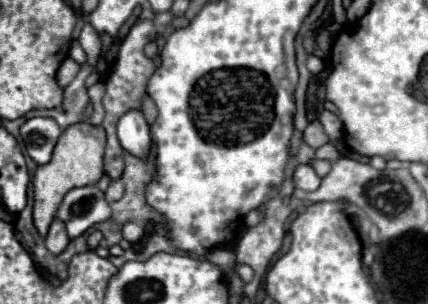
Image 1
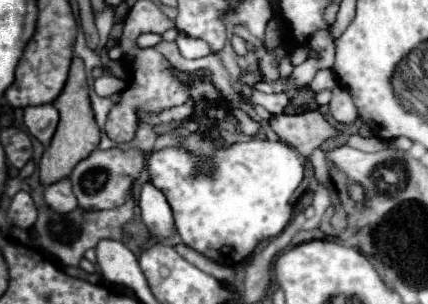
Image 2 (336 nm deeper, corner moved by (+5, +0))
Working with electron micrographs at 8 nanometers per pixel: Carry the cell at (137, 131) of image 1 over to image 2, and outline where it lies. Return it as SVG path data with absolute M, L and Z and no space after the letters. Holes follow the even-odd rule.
M151 181L141 185L139 209L141 209L141 219L151 231L155 241L159 237L167 237L173 233L175 225L173 225L173 213L167 203L167 197Z

